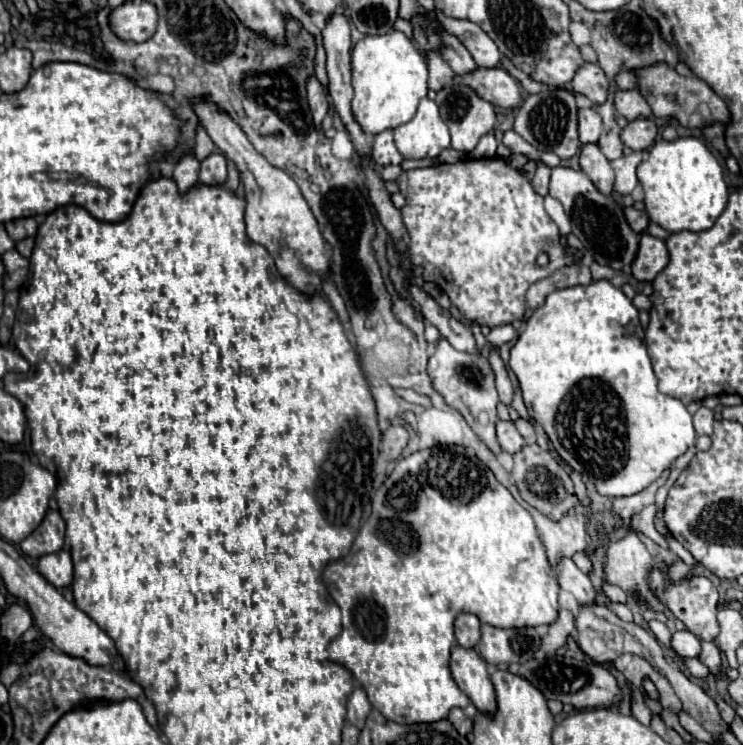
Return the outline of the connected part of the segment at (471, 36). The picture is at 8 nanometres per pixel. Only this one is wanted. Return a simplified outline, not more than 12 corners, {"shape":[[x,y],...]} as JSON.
{"shape":[[444,17],[480,67],[496,67],[500,51],[488,33],[472,23]]}

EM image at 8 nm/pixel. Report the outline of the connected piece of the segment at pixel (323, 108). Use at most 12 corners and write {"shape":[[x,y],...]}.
{"shape":[[312,75],[306,79],[308,103],[320,129],[328,113],[324,85]]}

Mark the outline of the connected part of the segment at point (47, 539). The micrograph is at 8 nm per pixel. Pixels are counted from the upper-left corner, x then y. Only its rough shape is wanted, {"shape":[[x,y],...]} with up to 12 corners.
{"shape":[[48,511],[22,543],[22,553],[42,557],[64,545],[64,519]]}

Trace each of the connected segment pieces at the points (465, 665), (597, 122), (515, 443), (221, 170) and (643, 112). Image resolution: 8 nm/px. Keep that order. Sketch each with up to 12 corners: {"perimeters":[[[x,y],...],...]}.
{"perimeters":[[[452,649],[450,671],[480,713],[496,713],[486,661]],[[578,109],[582,143],[596,143],[602,119],[594,109]],[[512,421],[496,423],[496,437],[502,451],[516,455],[524,439]],[[210,153],[200,167],[202,183],[226,181],[226,157]],[[636,89],[618,91],[616,111],[628,121],[652,115]]]}

